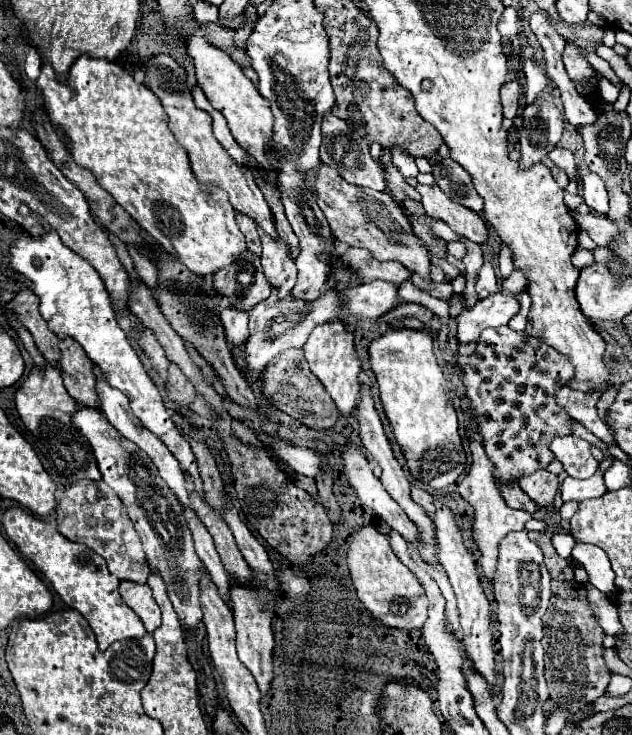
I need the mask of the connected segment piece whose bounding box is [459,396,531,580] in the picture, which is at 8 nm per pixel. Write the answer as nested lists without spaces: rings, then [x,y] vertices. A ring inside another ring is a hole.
[[[463,396],[467,400],[467,408],[465,408],[465,416],[469,418],[469,428],[467,428],[467,444],[471,448],[471,456],[473,456],[473,464],[469,474],[461,480],[459,484],[459,494],[475,508],[475,522],[473,522],[473,538],[481,550],[481,570],[487,576],[487,580],[493,580],[495,574],[495,566],[497,566],[497,548],[499,542],[509,534],[509,532],[517,532],[517,530],[525,530],[525,522],[531,520],[531,516],[527,516],[525,510],[515,510],[509,508],[499,492],[499,484],[495,482],[495,466],[491,466],[491,460],[487,458],[485,450],[483,450],[483,436],[479,434],[479,422],[475,418],[475,410],[471,410],[469,406],[469,398]]]

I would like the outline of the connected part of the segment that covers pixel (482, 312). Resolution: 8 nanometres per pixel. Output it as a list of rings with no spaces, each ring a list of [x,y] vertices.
[[[503,292],[491,294],[479,300],[473,308],[463,310],[457,320],[457,338],[461,344],[477,342],[479,334],[491,326],[507,324],[519,312],[519,302],[515,296],[507,296]]]

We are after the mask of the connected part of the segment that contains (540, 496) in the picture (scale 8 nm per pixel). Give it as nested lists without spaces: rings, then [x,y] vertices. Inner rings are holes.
[[[537,470],[535,474],[527,474],[527,478],[521,478],[519,486],[537,506],[551,506],[559,490],[559,476],[547,470]]]

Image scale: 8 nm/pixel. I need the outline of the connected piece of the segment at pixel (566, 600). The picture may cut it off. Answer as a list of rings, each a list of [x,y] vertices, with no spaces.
[[[529,532],[529,538],[543,550],[545,566],[553,576],[551,602],[543,616],[543,648],[545,648],[545,680],[551,690],[551,700],[561,708],[581,708],[605,694],[611,672],[603,660],[605,632],[593,616],[593,604],[587,600],[587,590],[573,576],[573,564],[555,554],[547,532]]]

